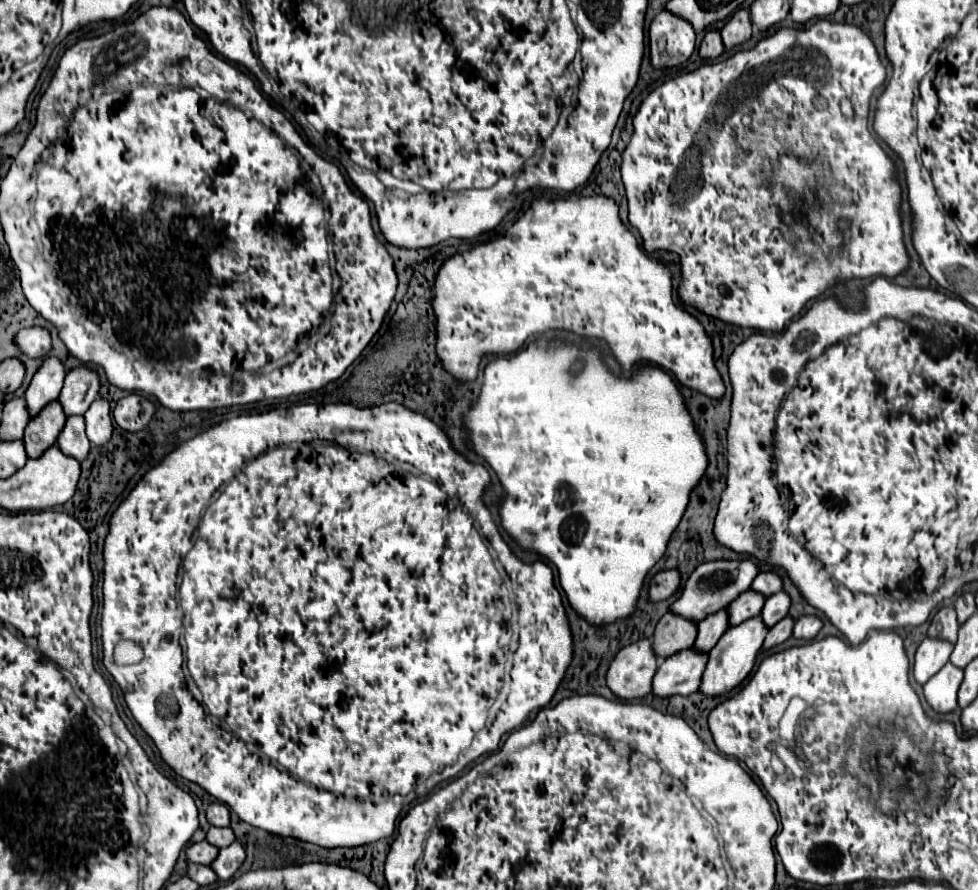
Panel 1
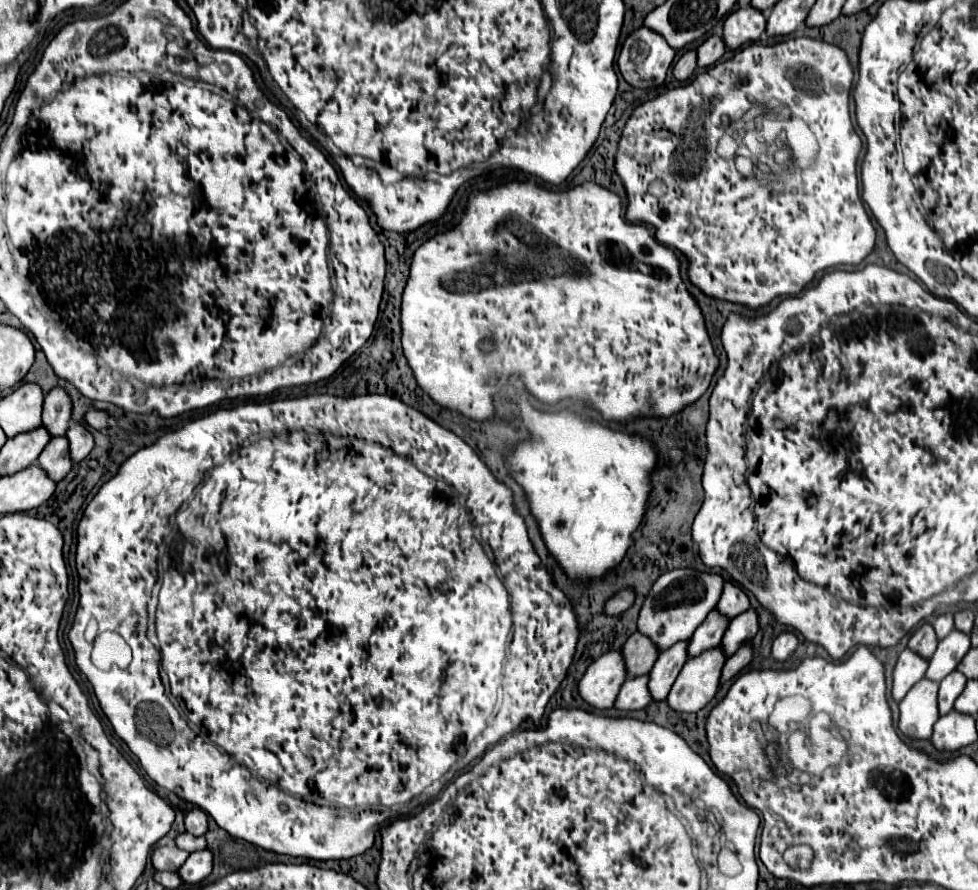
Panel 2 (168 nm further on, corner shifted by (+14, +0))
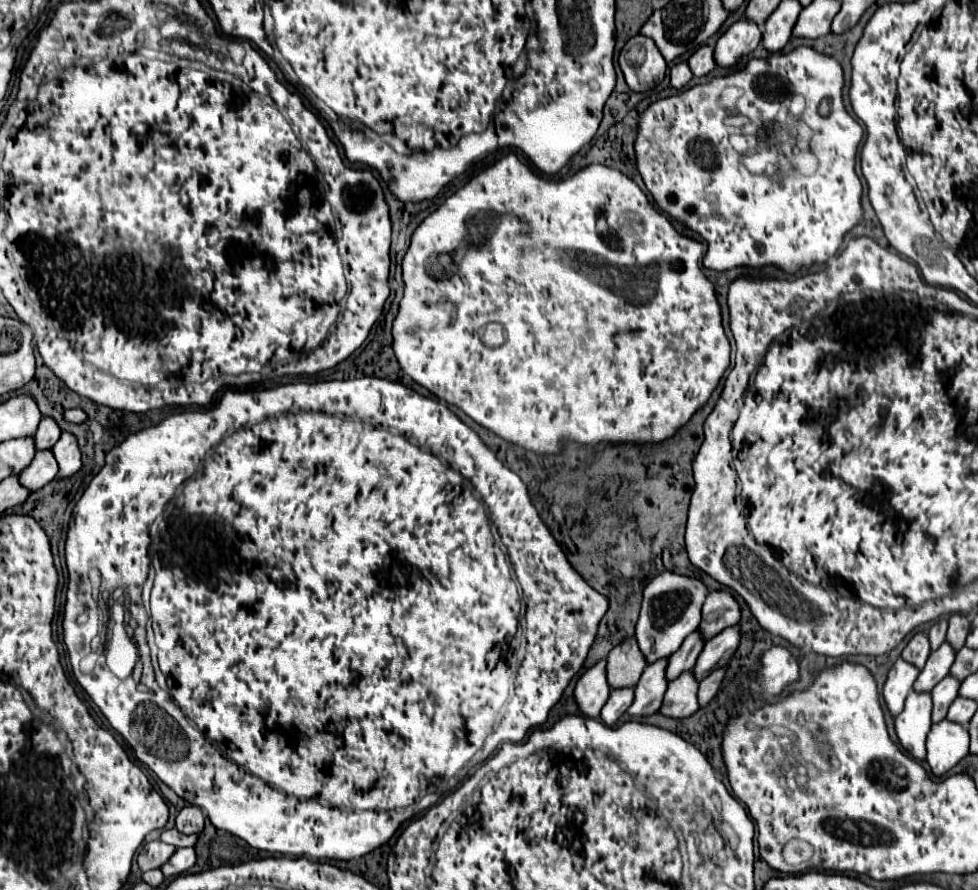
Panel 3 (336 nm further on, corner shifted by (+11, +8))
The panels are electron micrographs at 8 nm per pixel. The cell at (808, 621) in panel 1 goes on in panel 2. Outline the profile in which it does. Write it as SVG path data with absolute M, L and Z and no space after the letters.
M784 632L784 634L780 634L780 636L774 640L774 646L772 646L772 658L774 658L776 662L786 662L786 660L794 654L796 646L798 646L796 636L790 634L790 632Z

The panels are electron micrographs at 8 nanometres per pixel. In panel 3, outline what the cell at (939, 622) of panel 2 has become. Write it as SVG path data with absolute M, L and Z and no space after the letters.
M945 618L937 620L931 630L929 630L929 642L931 642L931 650L937 650L943 642L945 642L945 634L947 634L947 626L949 622Z

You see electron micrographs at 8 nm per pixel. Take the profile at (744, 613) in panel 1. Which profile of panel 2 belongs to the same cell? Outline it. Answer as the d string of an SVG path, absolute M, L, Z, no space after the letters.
M712 610L712 612L706 616L706 620L698 626L698 630L694 632L694 636L690 638L688 648L686 648L688 658L700 656L702 652L706 652L706 650L710 650L710 648L720 646L720 640L722 640L722 634L726 632L726 628L728 628L726 616L722 616L720 612Z

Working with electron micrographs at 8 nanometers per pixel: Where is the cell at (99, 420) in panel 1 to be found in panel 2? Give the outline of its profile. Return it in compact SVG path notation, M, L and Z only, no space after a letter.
M70 424L66 438L68 438L68 444L70 444L72 462L82 462L94 446L94 438L90 436L90 432L82 424Z

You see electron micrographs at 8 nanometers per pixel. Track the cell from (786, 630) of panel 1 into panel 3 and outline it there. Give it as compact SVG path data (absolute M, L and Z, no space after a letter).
M719 668L701 680L701 684L699 684L699 704L701 706L707 706L707 702L717 694L725 672L727 672L727 668Z

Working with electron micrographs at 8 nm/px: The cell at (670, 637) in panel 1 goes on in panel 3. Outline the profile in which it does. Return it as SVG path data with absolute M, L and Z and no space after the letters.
M631 636L615 646L607 656L607 676L611 688L635 686L643 674L647 660L637 646L637 638Z

